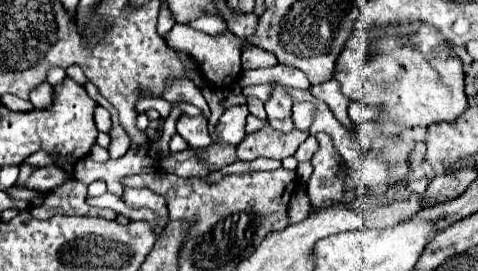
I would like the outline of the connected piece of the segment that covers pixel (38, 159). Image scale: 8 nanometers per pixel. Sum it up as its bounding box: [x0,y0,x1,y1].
[26,150,58,168]

